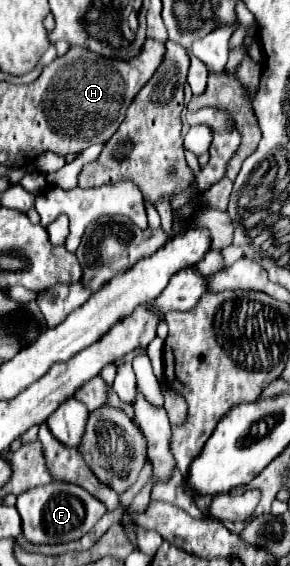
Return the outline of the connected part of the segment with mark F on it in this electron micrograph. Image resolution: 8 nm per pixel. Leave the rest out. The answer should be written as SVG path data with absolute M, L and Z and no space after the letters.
M53 480L51 484L37 486L19 494L17 510L21 514L23 534L27 540L31 540L33 544L57 544L79 540L97 524L107 508L81 486Z

